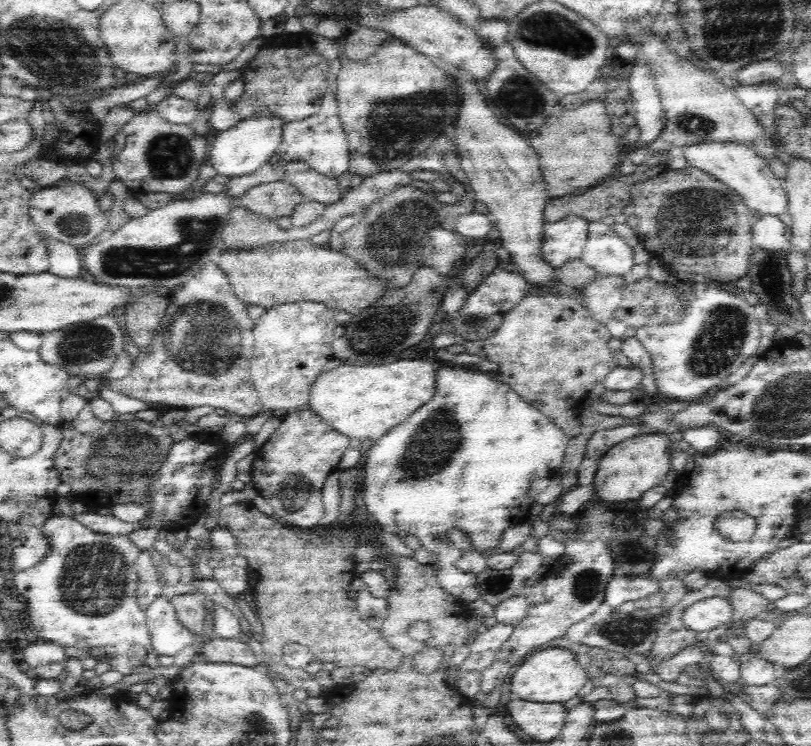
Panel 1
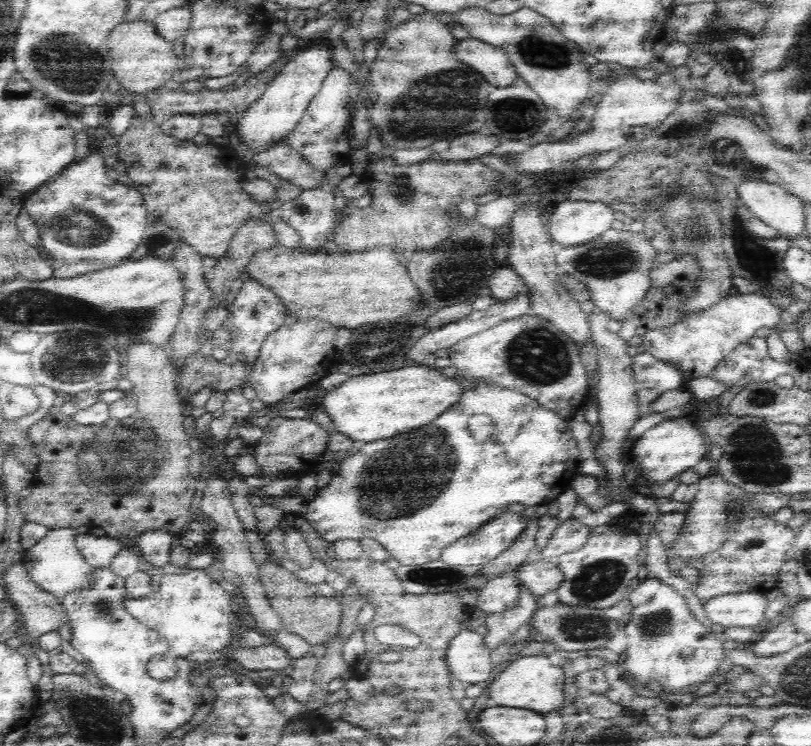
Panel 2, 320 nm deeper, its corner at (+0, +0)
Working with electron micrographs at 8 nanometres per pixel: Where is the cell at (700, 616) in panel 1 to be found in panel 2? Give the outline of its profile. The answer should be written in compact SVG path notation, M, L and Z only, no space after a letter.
M730 593L718 595L705 606L706 616L724 628L740 627L760 629L765 624L767 595L750 593Z

